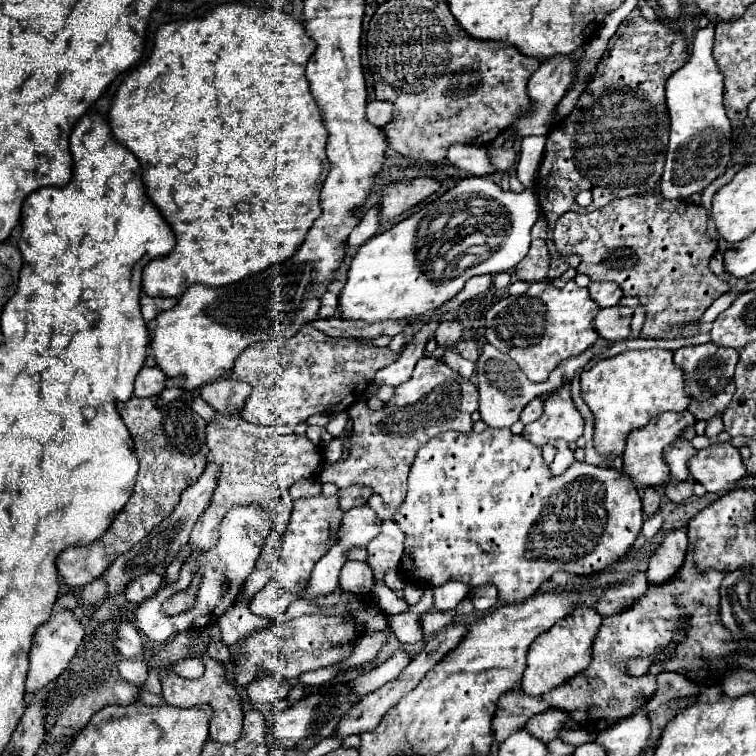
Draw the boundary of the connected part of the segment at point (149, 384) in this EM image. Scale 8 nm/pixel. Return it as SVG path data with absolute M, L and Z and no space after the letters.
M142 367L140 373L136 375L134 383L134 395L136 397L154 397L160 395L164 389L166 375L158 367Z

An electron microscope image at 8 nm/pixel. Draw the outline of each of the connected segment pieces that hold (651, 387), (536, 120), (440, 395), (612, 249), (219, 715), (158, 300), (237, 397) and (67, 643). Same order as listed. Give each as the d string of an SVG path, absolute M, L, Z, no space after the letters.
M644 349L626 351L610 359L598 361L580 373L580 393L594 415L594 447L602 455L622 455L630 431L644 427L652 417L664 411L682 413L690 405L684 393L682 371L672 361L672 351Z
M554 55L542 61L538 71L528 81L528 95L534 103L534 111L524 119L518 119L512 129L518 135L544 135L534 133L542 125L552 125L550 113L556 103L568 93L576 73L576 61L572 55Z
M422 361L416 363L412 377L396 387L394 397L378 411L370 411L366 407L366 401L356 401L346 413L352 419L352 435L350 435L350 455L348 459L336 461L330 467L324 467L320 473L320 481L322 483L334 483L340 489L350 487L350 485L364 485L364 487L372 487L388 507L396 509L400 507L400 503L404 503L406 499L406 477L410 471L410 465L416 457L416 451L428 443L432 437L444 433L444 431L462 431L468 433L472 431L472 419L470 415L478 409L478 391L474 387L474 383L462 379L460 375L456 375L456 371L452 371L448 365L438 363L438 365L422 365Z
M634 195L634 197L624 197L624 199L616 199L612 201L610 205L598 209L598 211L592 211L592 213L586 213L586 215L578 215L578 213L564 213L560 215L560 219L556 221L556 227L554 227L554 247L556 251L562 255L562 257L568 257L568 255L580 255L582 257L582 263L578 265L578 273L584 273L590 277L590 281L614 281L622 287L624 295L626 297L638 297L640 303L644 305L646 309L646 321L644 321L644 327L642 327L642 337L646 339L678 339L678 337L694 337L700 333L700 317L702 313L714 303L714 299L718 299L722 293L726 293L730 289L730 285L726 281L722 281L720 277L716 277L710 269L708 269L708 263L712 259L712 255L716 253L718 249L718 243L712 241L708 235L706 235L706 225L708 225L708 211L700 205L694 205L694 203L686 203L686 201L666 201L662 199L660 195Z
M198 653L196 657L202 659L204 665L206 665L206 671L200 679L184 679L174 671L172 665L168 665L160 671L162 697L168 705L174 705L174 707L192 707L192 705L200 705L200 703L212 705L214 715L212 715L212 721L210 721L210 739L220 741L220 743L234 743L240 737L242 717L244 717L242 705L240 705L240 695L238 695L236 687L228 683L222 663L214 661L208 653Z
M142 295L140 297L140 309L142 309L142 317L146 321L148 327L152 327L152 321L158 313L174 307L178 303L178 299L162 299L162 297L148 297L148 295Z
M222 377L218 381L206 383L200 389L200 397L206 403L210 403L216 411L230 413L232 407L234 407L234 411L244 407L244 401L250 395L250 391L252 391L252 385L242 383L242 381L234 381L230 377Z
M72 611L52 613L50 621L40 625L38 631L34 633L34 643L30 647L30 671L26 679L26 691L36 693L42 687L46 687L50 681L54 681L68 667L82 639L84 639L84 627L80 625L80 621Z

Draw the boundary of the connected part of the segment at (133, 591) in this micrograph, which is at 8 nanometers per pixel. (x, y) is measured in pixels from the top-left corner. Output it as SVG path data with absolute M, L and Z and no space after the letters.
M146 573L138 579L134 579L128 587L126 587L126 599L132 603L142 603L146 599L150 599L152 595L156 595L156 591L160 591L162 587L162 577L156 573Z

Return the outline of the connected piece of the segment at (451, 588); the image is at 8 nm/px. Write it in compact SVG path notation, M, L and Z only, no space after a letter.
M448 581L444 585L434 587L433 605L437 611L454 609L466 595L470 593L470 587L460 581Z

